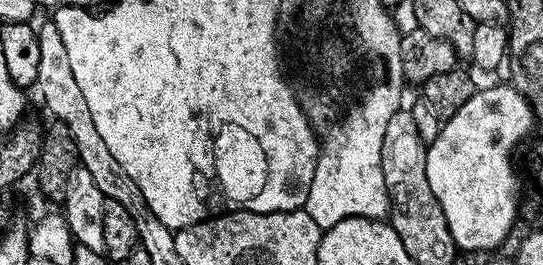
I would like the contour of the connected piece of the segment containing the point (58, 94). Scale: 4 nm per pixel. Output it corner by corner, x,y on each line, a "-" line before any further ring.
46,19
43,25
37,26
40,39
40,71
36,82
36,90
42,96
44,104
50,108
50,117
53,120
64,123
68,131
72,131
72,139
76,139
78,159
81,168
92,175
96,187
107,199
124,203
124,207
130,209
130,214
136,219
147,216
148,210
142,203
140,191
126,177
126,172
112,159
112,151
104,147
104,139
96,131
96,122
92,120
92,111
88,108
88,102
84,99
80,87
76,83
76,75
72,75
72,67
68,64
68,50
64,48
64,39
60,39
60,31
56,31
53,20

